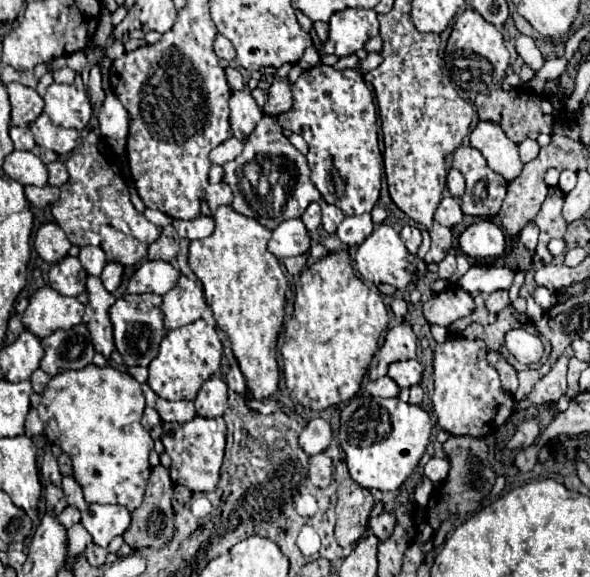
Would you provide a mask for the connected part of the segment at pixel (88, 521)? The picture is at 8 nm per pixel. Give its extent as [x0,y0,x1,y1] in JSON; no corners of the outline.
[81,503,129,547]

